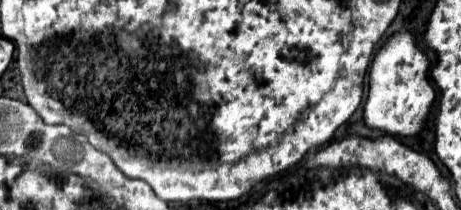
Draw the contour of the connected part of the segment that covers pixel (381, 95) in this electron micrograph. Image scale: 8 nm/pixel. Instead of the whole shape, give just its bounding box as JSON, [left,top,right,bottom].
[364,32,436,136]

